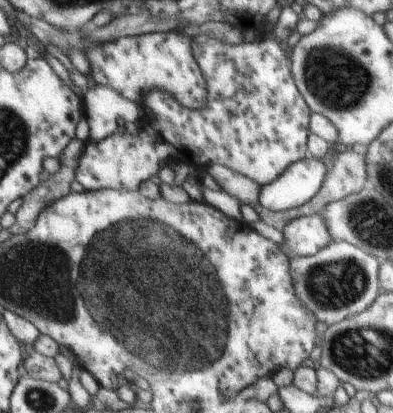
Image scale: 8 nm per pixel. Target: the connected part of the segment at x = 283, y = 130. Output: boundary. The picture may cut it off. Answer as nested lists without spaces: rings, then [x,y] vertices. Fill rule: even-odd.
[[[194,34],[191,36],[191,51],[193,51],[193,59],[197,61],[201,73],[203,73],[203,79],[207,83],[207,105],[203,109],[187,109],[183,107],[177,99],[173,99],[173,95],[161,91],[161,89],[155,89],[151,93],[147,93],[143,99],[141,99],[141,107],[147,107],[152,112],[152,117],[145,115],[145,119],[138,125],[138,135],[133,136],[129,132],[121,134],[119,131],[115,131],[113,135],[105,137],[97,141],[97,143],[85,142],[85,149],[81,153],[81,159],[79,159],[79,165],[75,169],[75,179],[79,182],[86,191],[96,191],[99,189],[125,189],[128,191],[138,191],[139,187],[145,182],[151,179],[152,176],[159,173],[162,165],[167,165],[169,162],[183,162],[185,165],[194,167],[208,167],[209,165],[222,164],[245,177],[249,177],[251,181],[255,181],[259,186],[266,185],[267,183],[273,183],[277,175],[281,175],[289,165],[297,161],[301,161],[308,157],[306,149],[307,135],[309,134],[309,121],[310,110],[307,103],[303,100],[301,93],[299,93],[293,77],[290,71],[290,52],[285,52],[285,45],[279,45],[274,40],[273,36],[267,36],[264,40],[251,41],[249,44],[229,45],[223,42],[220,37],[209,36],[205,34]]]

